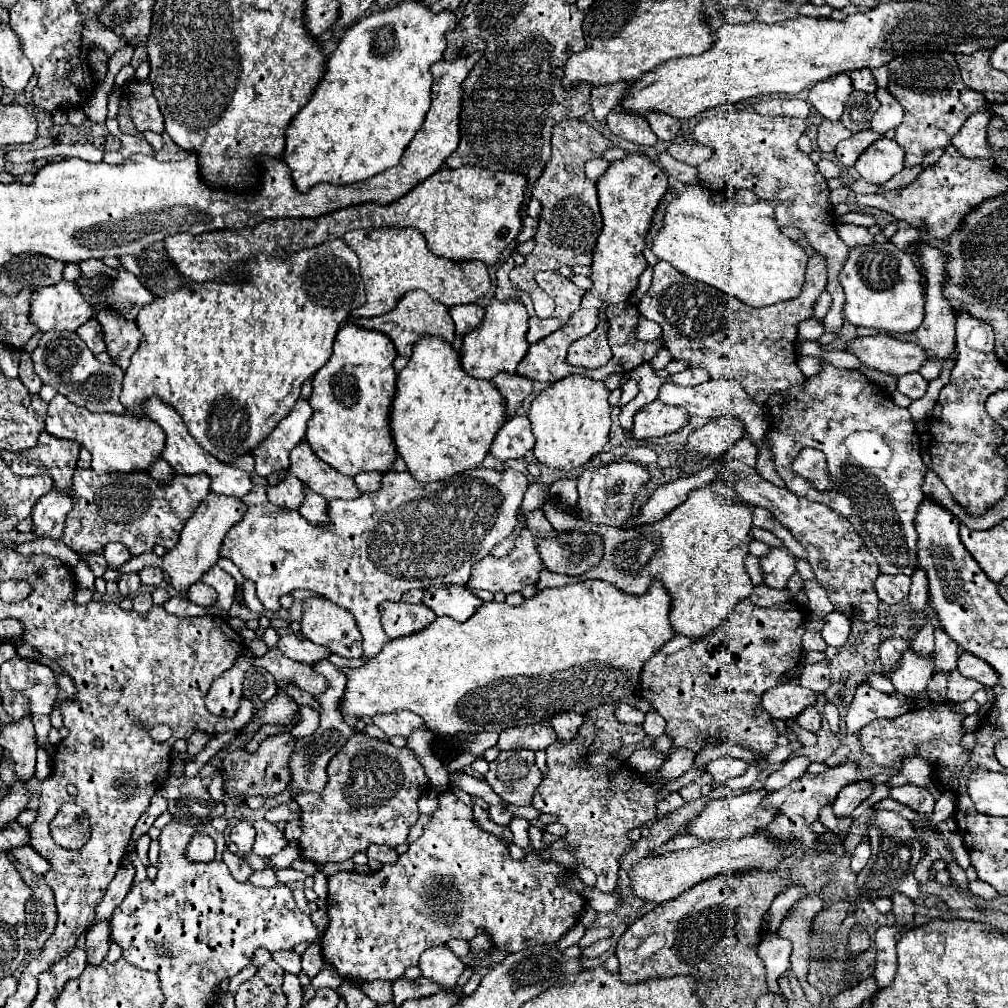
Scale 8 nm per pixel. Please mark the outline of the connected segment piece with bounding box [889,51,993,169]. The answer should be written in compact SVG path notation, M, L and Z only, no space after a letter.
M945 51L909 53L895 57L893 63L889 63L889 93L893 93L893 97L905 109L905 117L903 123L897 127L895 141L905 151L907 169L919 165L929 151L937 147L949 147L951 139L959 133L959 129L973 113L987 109L993 117L989 101L963 83L955 57Z

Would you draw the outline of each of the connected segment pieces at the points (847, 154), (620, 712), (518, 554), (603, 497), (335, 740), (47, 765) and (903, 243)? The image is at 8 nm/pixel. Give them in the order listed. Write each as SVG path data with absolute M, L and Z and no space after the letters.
M859 131L859 133L855 133L853 137L849 137L849 139L845 139L845 141L841 141L839 145L837 145L837 149L835 149L835 157L837 157L837 161L839 161L839 165L843 165L843 167L853 167L855 165L855 161L857 161L857 157L873 143L873 141L877 141L881 135L879 133L873 133L873 131Z
M621 701L619 707L617 707L617 719L623 721L623 723L643 723L645 715L637 707Z
M533 509L533 511L523 511L525 517L525 527L519 531L519 537L515 539L515 547L511 549L511 553L507 557L485 557L481 559L477 565L473 565L471 569L471 579L469 579L469 587L473 589L487 589L491 593L503 591L505 595L513 593L513 591L521 591L525 585L537 583L537 575L545 569L545 565L541 565L541 557L537 553L537 541L541 541L541 537L549 537L555 539L561 533L553 529L553 525L549 523L547 515L543 509Z
M617 461L605 467L585 469L577 481L579 491L579 513L585 519L593 519L597 525L611 525L611 527L623 527L631 519L631 505L635 499L635 493L649 481L649 473L645 467L631 463L631 461Z
M321 661L321 665L315 665L315 669L325 677L329 687L323 694L316 696L315 699L321 706L319 714L321 725L317 727L317 731L309 737L299 737L297 739L297 747L295 747L295 755L289 759L289 767L291 767L291 781L293 781L293 789L291 795L295 797L301 791L321 791L327 783L325 777L325 767L329 763L329 759L345 745L347 737L353 735L353 729L345 723L345 719L341 717L341 713L337 711L339 705L339 697L343 697L345 691L345 675L339 671L339 667L331 665L329 661Z
M39 748L36 754L35 778L44 781L51 772L51 760L43 748Z
M899 221L899 223L897 223L897 233L891 237L891 243L905 251L907 245L909 245L911 241L917 241L917 239L919 239L917 229L915 229L915 227L909 227L905 221Z

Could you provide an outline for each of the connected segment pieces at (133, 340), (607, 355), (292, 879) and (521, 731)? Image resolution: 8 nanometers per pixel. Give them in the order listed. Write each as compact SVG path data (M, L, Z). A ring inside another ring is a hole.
M97 309L95 317L105 333L107 353L115 357L117 365L125 371L131 355L137 351L141 341L141 331L137 327L137 321L125 321L125 317L117 317L117 313L109 313L109 309Z
M601 309L597 329L591 335L575 341L573 347L569 349L571 365L583 365L585 369L597 369L611 359L611 349L607 345L607 329L609 329L607 323L609 323L607 315Z
M287 867L287 869L279 869L279 871L275 871L275 875L277 875L277 879L281 881L281 883L287 883L287 885L293 885L293 883L297 883L297 881L305 881L305 873L301 873L301 871L295 871L295 869L291 869L291 867Z
M541 721L533 725L523 725L523 727L509 727L501 731L497 747L501 751L507 751L507 749L539 751L539 749L547 749L555 739L557 739L557 733L553 731L553 727Z

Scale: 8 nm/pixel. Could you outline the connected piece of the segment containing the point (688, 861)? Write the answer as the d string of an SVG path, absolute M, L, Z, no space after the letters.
M761 833L743 837L737 841L727 839L727 841L719 841L713 845L697 845L687 851L675 851L675 853L667 853L661 857L641 859L629 871L631 889L633 889L633 895L639 897L641 901L659 905L667 899L679 897L689 887L693 887L699 881L705 881L717 873L735 873L735 871L749 871L749 869L763 869L763 871L775 869L777 863L789 853L791 853L789 849L777 849L777 845L773 845L773 841L769 841L769 839L765 839L765 835L761 837Z

